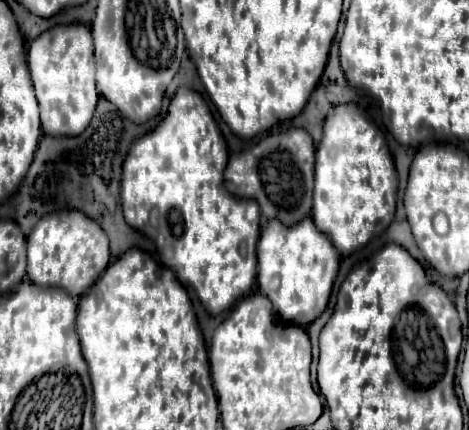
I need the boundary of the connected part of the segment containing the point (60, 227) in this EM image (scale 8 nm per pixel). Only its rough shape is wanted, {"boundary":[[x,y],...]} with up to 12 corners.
{"boundary":[[75,208],[43,216],[26,273],[81,296],[111,260],[103,228]]}

